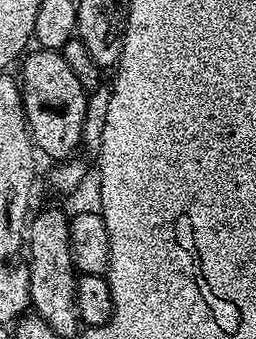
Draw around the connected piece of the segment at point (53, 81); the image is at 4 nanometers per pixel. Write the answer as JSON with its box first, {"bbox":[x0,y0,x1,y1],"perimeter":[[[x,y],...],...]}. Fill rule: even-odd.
{"bbox":[18,49,89,160],"perimeter":[[[33,49],[23,59],[19,70],[18,81],[24,92],[24,111],[35,149],[51,160],[73,157],[81,149],[84,140],[82,130],[89,93],[78,82],[62,54],[55,50]]]}

